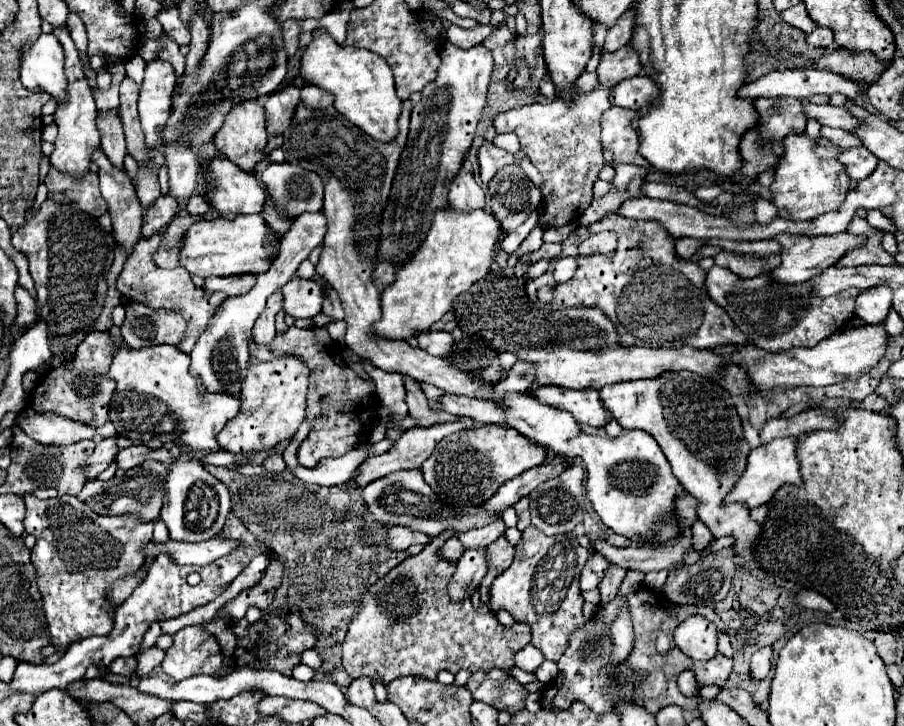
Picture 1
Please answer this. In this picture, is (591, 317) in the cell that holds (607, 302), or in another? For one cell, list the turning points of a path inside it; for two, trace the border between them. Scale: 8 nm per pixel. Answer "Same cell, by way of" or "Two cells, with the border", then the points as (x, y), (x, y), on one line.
Two cells, with the border (544, 305), (545, 309), (549, 311), (557, 311), (557, 309), (569, 307), (599, 308), (616, 327), (618, 340), (622, 346), (673, 348)

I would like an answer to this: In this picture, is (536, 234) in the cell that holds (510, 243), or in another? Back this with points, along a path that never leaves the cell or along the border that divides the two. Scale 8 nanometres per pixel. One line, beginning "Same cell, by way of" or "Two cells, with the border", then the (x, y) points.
Two cells, with the border (511, 255), (518, 251), (518, 248), (534, 229), (534, 226), (538, 225)

